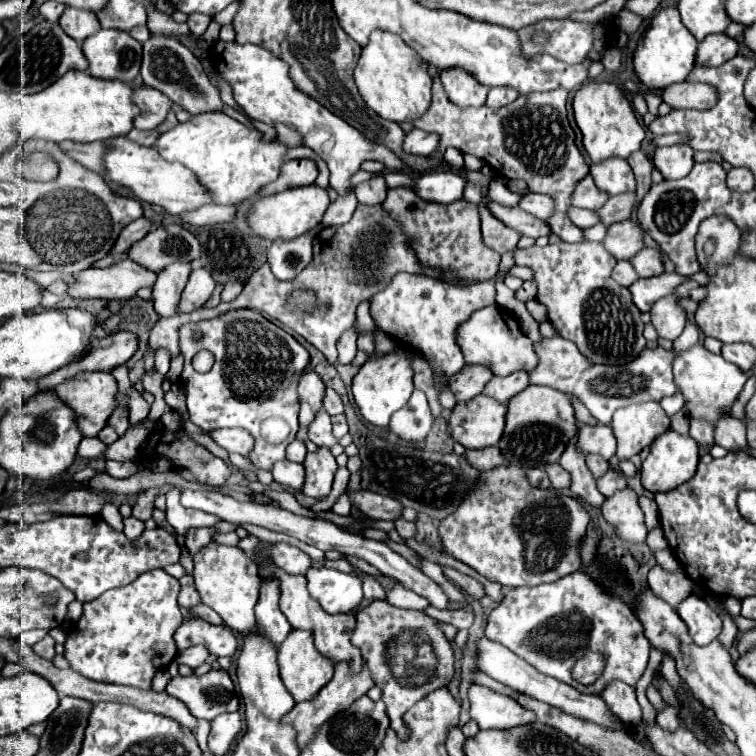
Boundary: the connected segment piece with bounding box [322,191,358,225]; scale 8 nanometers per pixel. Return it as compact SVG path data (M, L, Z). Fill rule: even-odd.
M352 191L348 195L344 195L344 197L338 197L328 207L322 225L344 225L344 223L348 223L348 219L352 217L356 205L358 205L358 201L356 201L356 197L354 197Z

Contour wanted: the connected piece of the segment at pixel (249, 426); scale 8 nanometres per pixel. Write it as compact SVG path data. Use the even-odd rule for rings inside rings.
M232 309L210 321L186 323L178 333L180 353L186 359L180 379L186 389L190 419L210 421L210 431L220 427L242 427L250 431L256 437L256 447L248 457L256 467L270 471L276 461L284 459L286 445L296 439L300 409L296 383L310 361L308 351L290 333L250 309ZM194 331L202 331L204 339L194 341ZM200 349L208 349L216 357L216 363L208 373L192 369L192 357ZM266 421L282 421L282 427L286 427L288 433L280 443L262 435Z

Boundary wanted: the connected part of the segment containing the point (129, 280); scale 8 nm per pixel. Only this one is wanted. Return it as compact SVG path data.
M124 259L108 269L84 269L76 277L76 285L68 287L66 295L74 299L130 299L142 287L152 287L156 283L156 273Z

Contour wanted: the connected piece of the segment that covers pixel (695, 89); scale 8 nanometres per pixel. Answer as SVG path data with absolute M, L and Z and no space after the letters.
M676 83L664 89L664 101L674 109L710 109L716 105L716 89L704 83Z

